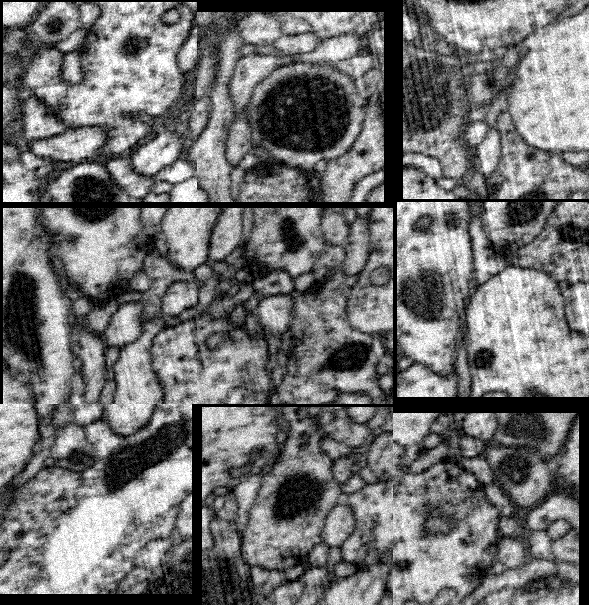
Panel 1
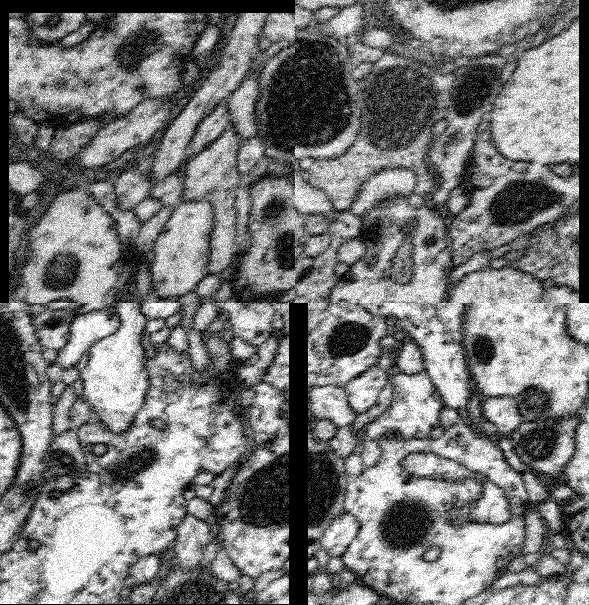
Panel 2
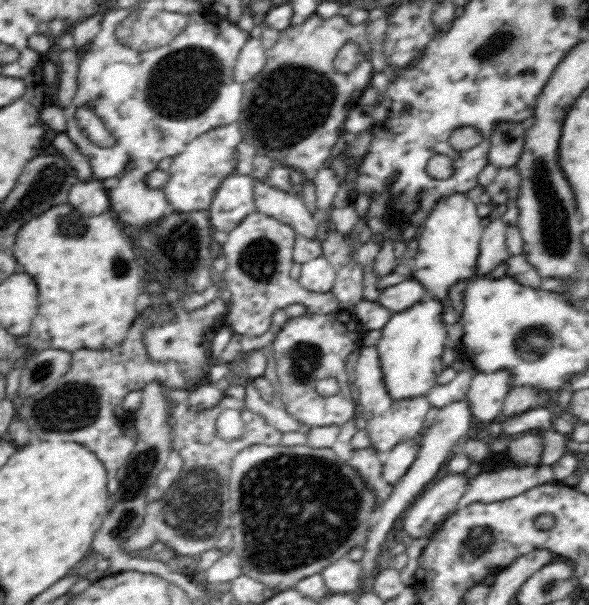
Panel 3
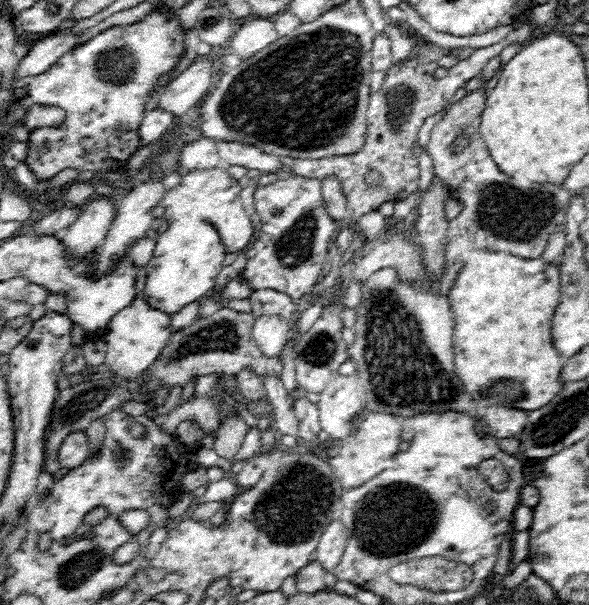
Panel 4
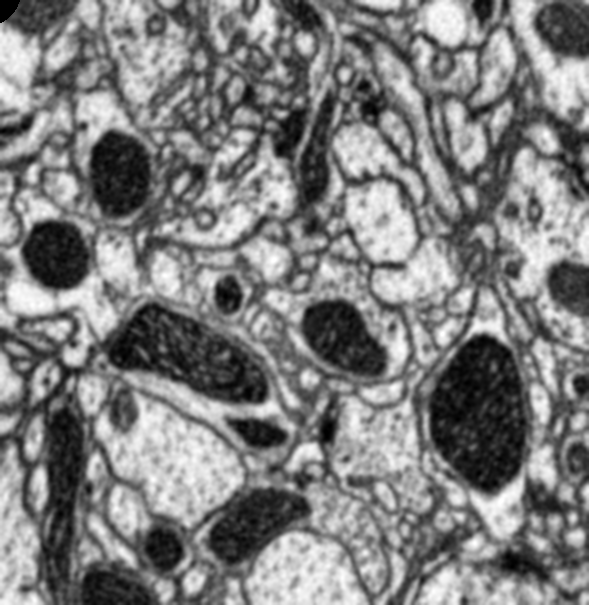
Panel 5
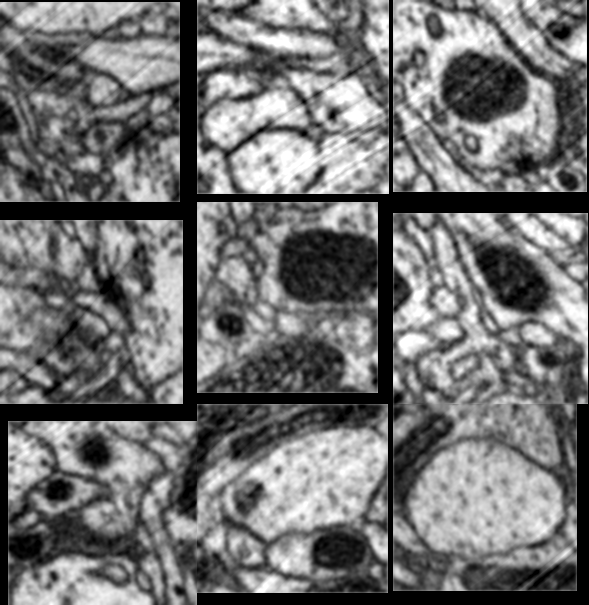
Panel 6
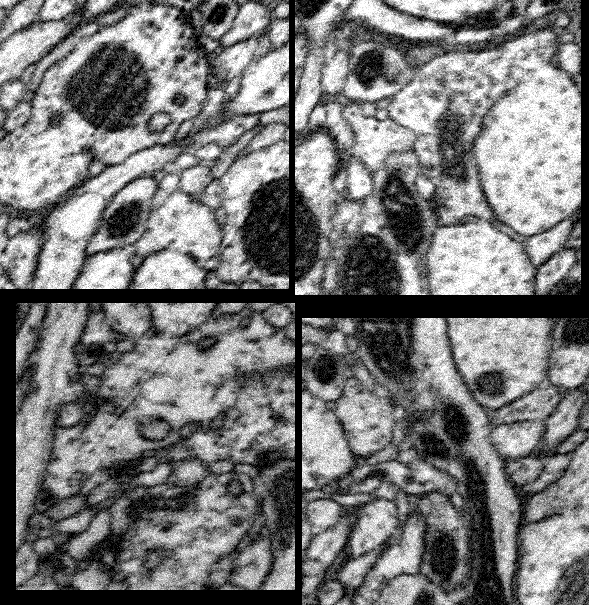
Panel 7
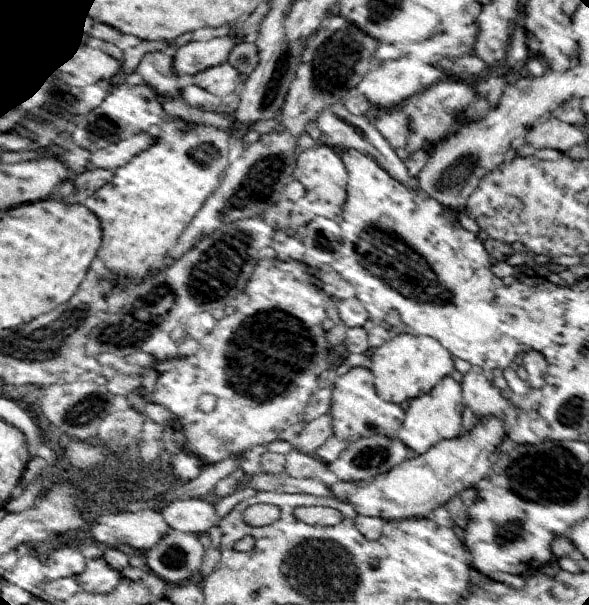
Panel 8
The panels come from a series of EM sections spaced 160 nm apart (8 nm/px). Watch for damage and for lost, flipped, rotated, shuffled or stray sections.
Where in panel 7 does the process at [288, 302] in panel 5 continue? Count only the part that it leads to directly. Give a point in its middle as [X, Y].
[278, 202]

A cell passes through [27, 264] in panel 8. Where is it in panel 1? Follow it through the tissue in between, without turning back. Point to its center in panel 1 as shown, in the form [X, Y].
[576, 89]

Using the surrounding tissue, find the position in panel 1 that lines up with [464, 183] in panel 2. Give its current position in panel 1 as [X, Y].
[482, 181]

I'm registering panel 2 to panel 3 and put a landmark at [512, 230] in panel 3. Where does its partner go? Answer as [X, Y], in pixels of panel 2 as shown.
[49, 370]

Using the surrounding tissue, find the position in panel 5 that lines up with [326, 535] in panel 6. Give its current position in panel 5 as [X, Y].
[157, 517]

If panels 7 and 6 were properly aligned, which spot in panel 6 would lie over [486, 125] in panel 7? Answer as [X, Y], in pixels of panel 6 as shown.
[487, 444]

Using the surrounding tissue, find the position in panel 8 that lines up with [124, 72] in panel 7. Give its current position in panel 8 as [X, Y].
[291, 576]

